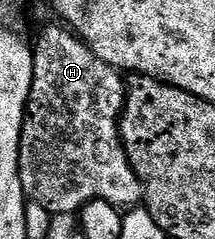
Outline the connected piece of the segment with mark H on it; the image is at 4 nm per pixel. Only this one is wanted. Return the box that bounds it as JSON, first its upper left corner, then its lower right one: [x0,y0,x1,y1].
[19,25,141,215]

